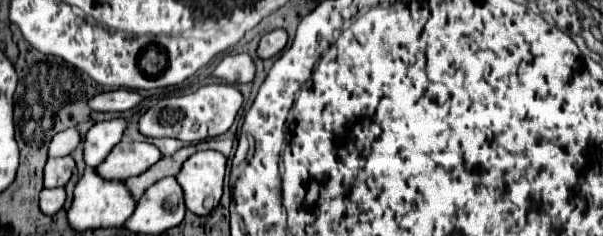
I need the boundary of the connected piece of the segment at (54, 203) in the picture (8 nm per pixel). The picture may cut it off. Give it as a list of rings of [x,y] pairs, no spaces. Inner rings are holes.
[[[53,188],[53,190],[43,190],[41,198],[39,198],[39,208],[43,210],[43,214],[55,214],[63,208],[65,204],[65,190],[63,188]]]

